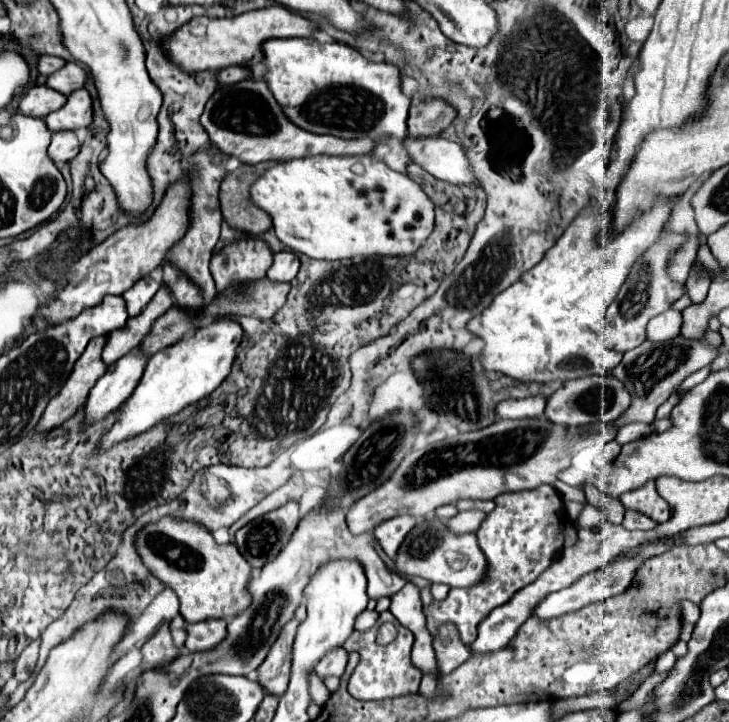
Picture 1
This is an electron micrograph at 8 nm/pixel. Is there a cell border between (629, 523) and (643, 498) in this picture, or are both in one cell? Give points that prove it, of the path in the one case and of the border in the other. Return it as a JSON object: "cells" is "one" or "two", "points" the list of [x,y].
{"cells":"two","points":[[626,509],[641,512],[641,514],[645,514],[645,516],[652,518],[655,522],[658,522],[658,524]]}

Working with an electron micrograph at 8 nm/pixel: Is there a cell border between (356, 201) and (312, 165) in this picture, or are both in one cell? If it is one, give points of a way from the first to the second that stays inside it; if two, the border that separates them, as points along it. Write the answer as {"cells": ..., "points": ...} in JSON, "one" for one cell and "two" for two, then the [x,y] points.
{"cells":"one","points":[[333,190]]}

